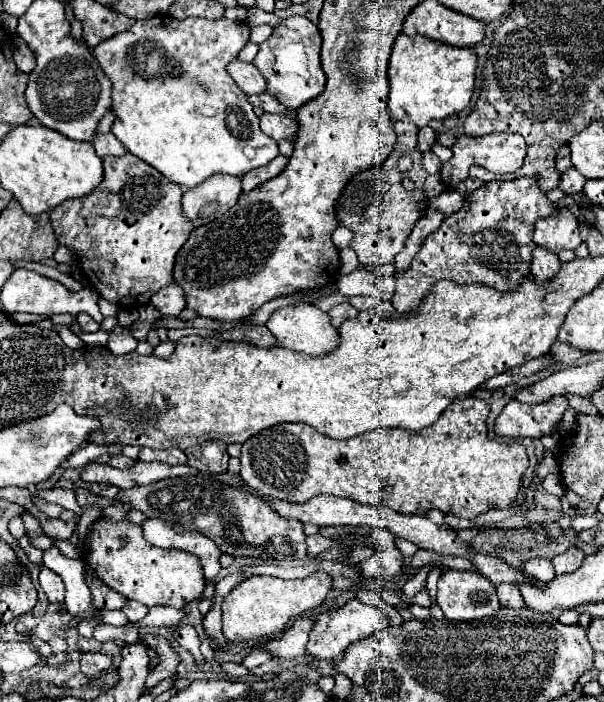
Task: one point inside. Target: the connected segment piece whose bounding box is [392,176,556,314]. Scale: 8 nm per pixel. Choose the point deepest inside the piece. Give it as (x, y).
(497, 253)

